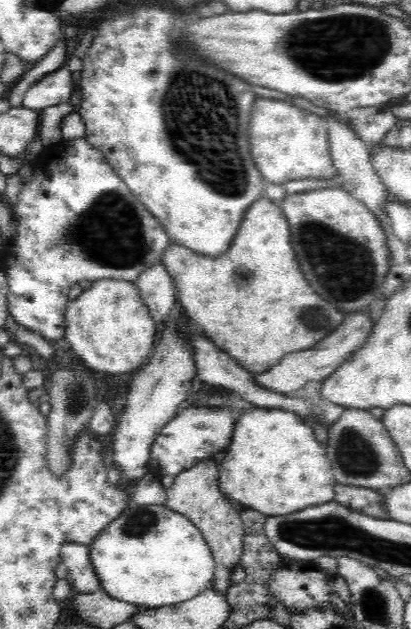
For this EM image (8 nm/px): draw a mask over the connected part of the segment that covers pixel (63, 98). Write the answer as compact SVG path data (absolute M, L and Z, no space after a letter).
M65 65L38 82L31 83L31 87L25 92L22 105L27 109L40 111L61 102L69 102L74 86L71 73Z

